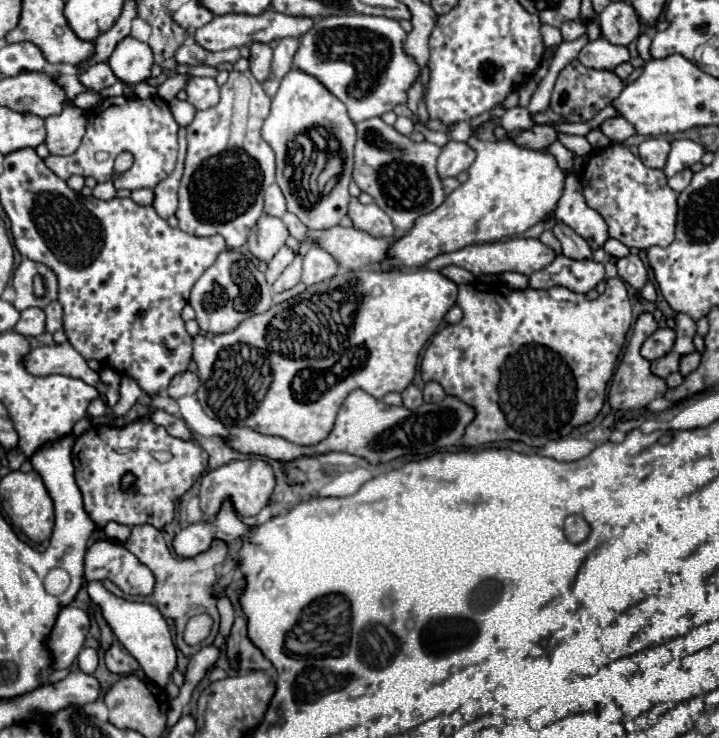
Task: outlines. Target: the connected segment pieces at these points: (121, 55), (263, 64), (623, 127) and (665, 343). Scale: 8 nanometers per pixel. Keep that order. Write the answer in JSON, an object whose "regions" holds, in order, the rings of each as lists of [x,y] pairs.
{"regions":[[[[128,36],[122,42],[118,42],[112,56],[108,58],[108,64],[116,78],[120,78],[126,84],[138,84],[150,78],[154,58],[146,42]]],[[[264,42],[250,44],[250,72],[258,82],[264,82],[270,76],[270,56],[272,48]]],[[[622,116],[616,118],[608,118],[600,124],[600,130],[612,140],[612,142],[624,142],[628,136],[634,134],[634,126],[630,122],[626,122]]],[[[658,328],[650,338],[646,338],[646,342],[642,344],[642,356],[648,360],[656,360],[662,358],[666,352],[670,352],[670,348],[674,346],[676,340],[676,332],[674,328]]]]}

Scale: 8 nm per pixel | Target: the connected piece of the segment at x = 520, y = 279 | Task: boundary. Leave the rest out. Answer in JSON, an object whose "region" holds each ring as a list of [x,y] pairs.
{"region":[[[504,272],[502,278],[510,288],[526,288],[528,286],[528,276],[518,274],[518,272]]]}

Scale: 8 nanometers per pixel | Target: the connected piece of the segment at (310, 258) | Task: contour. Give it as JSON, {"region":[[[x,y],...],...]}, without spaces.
{"region":[[[312,246],[304,256],[304,270],[302,270],[302,282],[306,286],[318,284],[322,280],[328,280],[330,276],[338,274],[338,262],[324,252],[318,246]]]}

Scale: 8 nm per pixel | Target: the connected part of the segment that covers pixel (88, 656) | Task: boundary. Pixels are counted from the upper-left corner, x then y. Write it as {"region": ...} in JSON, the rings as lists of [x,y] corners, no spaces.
{"region":[[[82,648],[82,652],[78,654],[78,666],[84,674],[92,674],[98,666],[98,654],[94,648]]]}

